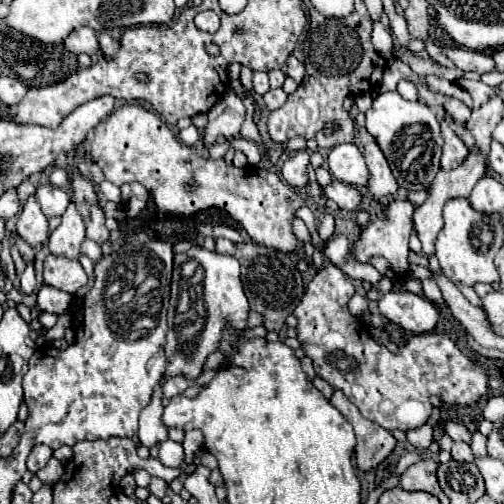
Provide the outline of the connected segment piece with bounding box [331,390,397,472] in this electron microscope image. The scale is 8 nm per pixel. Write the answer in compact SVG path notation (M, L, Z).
M341 390L333 392L331 402L333 406L337 406L337 410L341 410L341 414L345 414L345 418L349 418L349 422L355 428L357 434L355 462L359 470L365 472L379 466L393 452L397 440L391 436L391 432L387 432L379 424L363 418L359 408Z

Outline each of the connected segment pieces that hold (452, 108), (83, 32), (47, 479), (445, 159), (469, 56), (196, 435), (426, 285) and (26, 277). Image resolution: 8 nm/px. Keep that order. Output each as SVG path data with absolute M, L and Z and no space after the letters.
M447 98L445 100L445 110L451 114L451 118L457 122L457 124L465 124L471 116L471 110L457 98Z
M87 26L73 30L73 32L65 38L63 44L65 44L65 48L69 48L73 54L81 54L81 52L85 52L85 54L93 56L93 54L99 52L97 32L95 32L93 28L87 28Z
M51 458L35 476L43 482L43 484L49 484L53 486L57 482L57 478L61 478L63 474L63 464L57 460L57 458Z
M439 120L439 124L441 124L443 140L445 140L443 156L441 156L441 168L443 170L453 170L465 160L465 154L469 154L469 150L445 120Z
M449 48L447 52L445 52L445 56L449 58L449 60L453 60L455 62L455 66L459 68L459 70L463 70L463 72L467 72L467 70L473 70L473 72L477 72L477 74L483 74L483 72L491 72L491 70L495 70L495 64L493 64L493 60L489 58L489 56L485 56L483 52L475 52L475 50L467 50L467 48Z
M191 430L185 434L185 440L183 440L183 448L185 448L185 462L191 464L193 462L193 456L195 456L195 450L203 448L203 436L199 430Z
M427 278L427 280L423 280L421 284L423 284L423 294L425 294L425 298L429 298L431 302L437 302L437 304L441 304L441 302L443 302L441 290L439 290L439 286L437 286L437 282L435 282L435 280Z
M35 260L27 262L27 268L21 274L21 292L25 292L25 294L31 294L35 290L35 268L33 268L33 264L35 264Z

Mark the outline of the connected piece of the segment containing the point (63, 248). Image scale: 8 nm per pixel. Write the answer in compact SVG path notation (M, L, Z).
M69 204L65 214L61 216L61 224L49 234L47 250L55 256L65 256L69 260L77 260L81 256L81 242L85 240L85 226L77 208Z

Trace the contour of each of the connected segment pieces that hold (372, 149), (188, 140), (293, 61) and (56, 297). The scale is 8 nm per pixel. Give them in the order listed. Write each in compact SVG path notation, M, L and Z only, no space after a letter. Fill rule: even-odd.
M359 112L355 118L355 128L359 134L359 148L363 148L363 156L367 162L367 168L371 170L371 180L367 190L371 192L371 196L383 204L389 204L393 200L393 196L397 194L399 186L395 176L391 174L389 162L385 160L377 140L365 130L365 114Z
M189 126L189 128L185 128L185 130L181 130L179 132L179 140L183 142L183 144L187 144L187 146L193 146L195 142L199 142L199 132L197 132L197 128L195 126Z
M293 54L287 58L287 74L289 74L291 78L295 78L297 82L301 82L303 76L305 76L305 66L303 66Z
M41 286L37 292L37 308L41 312L49 312L49 314L63 314L69 304L71 304L71 294L65 294L63 290L57 290L53 286Z

